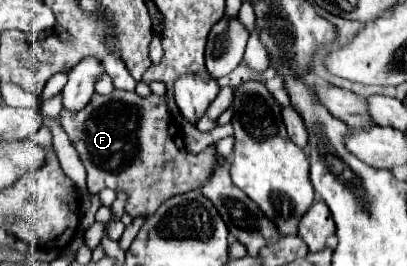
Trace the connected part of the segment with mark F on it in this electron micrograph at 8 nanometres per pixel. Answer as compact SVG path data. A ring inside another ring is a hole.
M114 90L108 96L94 94L86 108L78 112L62 110L58 116L64 132L76 148L88 172L88 190L92 194L100 188L126 190L126 212L136 216L150 216L158 206L182 192L196 190L210 174L214 164L214 148L192 154L184 148L182 136L176 132L174 120L168 112L166 98L142 98L136 92Z

